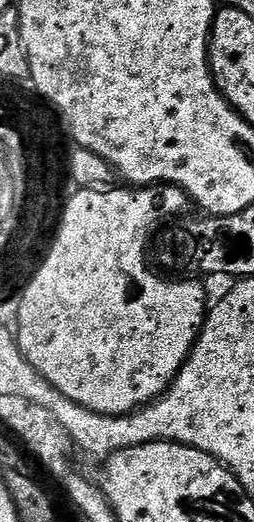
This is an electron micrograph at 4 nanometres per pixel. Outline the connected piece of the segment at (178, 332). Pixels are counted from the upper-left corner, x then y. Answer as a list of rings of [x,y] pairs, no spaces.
[[[124,185],[119,192],[92,194],[82,199],[83,217],[73,215],[68,219],[63,226],[63,235],[59,236],[58,247],[53,248],[54,255],[49,262],[46,262],[45,267],[42,267],[38,279],[34,280],[34,285],[27,291],[25,299],[22,299],[21,330],[16,335],[18,348],[27,362],[34,366],[39,374],[64,397],[70,398],[84,407],[87,412],[98,417],[129,415],[130,412],[137,411],[138,408],[145,407],[147,403],[157,399],[173,383],[174,378],[178,376],[178,370],[186,363],[194,342],[198,340],[198,334],[202,332],[202,326],[206,324],[208,314],[206,291],[200,284],[193,283],[190,279],[179,279],[179,277],[172,277],[169,283],[158,283],[158,275],[150,279],[150,275],[142,271],[142,239],[138,239],[138,231],[143,227],[144,221],[138,216],[138,199],[146,199],[146,195],[126,195],[129,189],[129,186]]]

